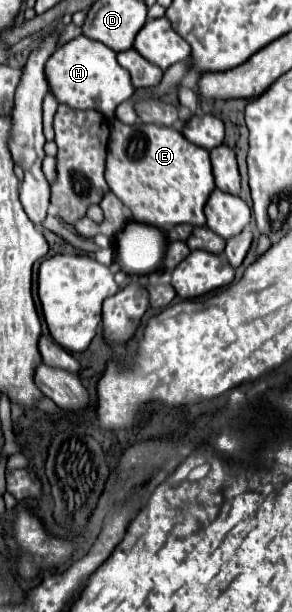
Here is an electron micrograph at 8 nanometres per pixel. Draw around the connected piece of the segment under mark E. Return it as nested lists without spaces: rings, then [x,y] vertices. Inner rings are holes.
[[[116,120],[110,128],[110,144],[108,144],[108,158],[106,158],[106,182],[110,190],[126,204],[132,212],[134,222],[166,228],[176,224],[192,224],[192,226],[204,226],[204,204],[214,190],[214,176],[210,168],[210,154],[208,150],[190,144],[176,128],[156,126],[156,124],[142,124],[136,122],[132,126],[122,124]]]

